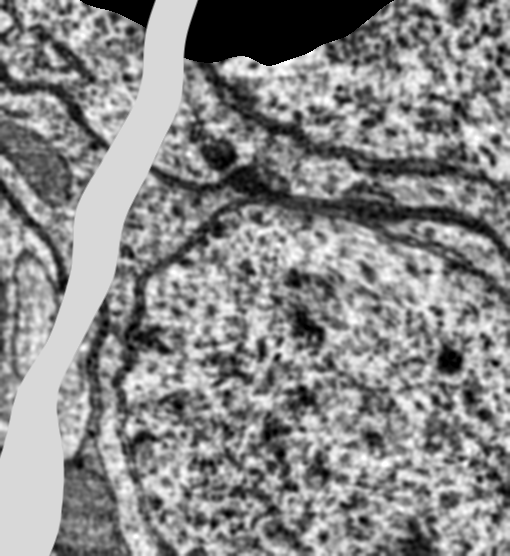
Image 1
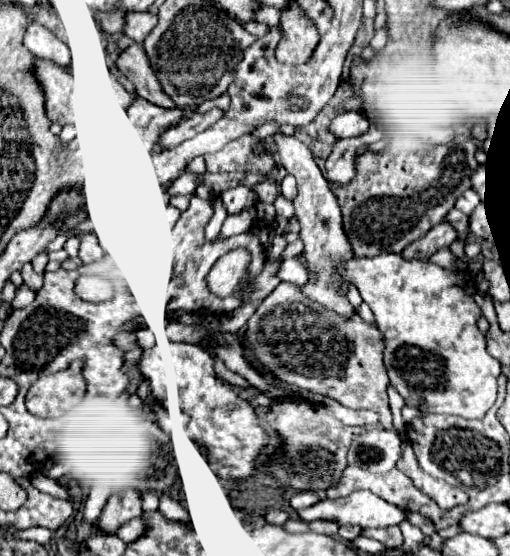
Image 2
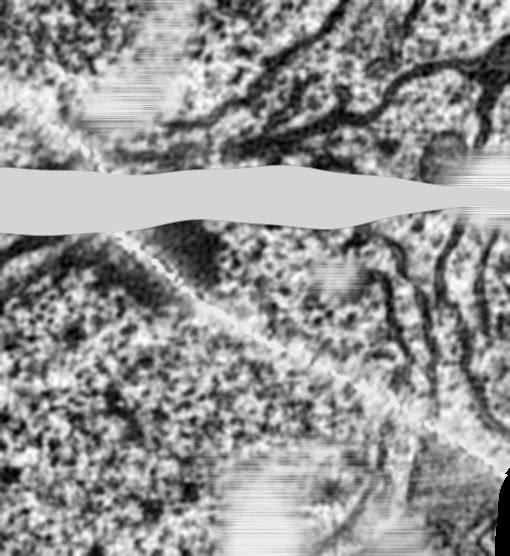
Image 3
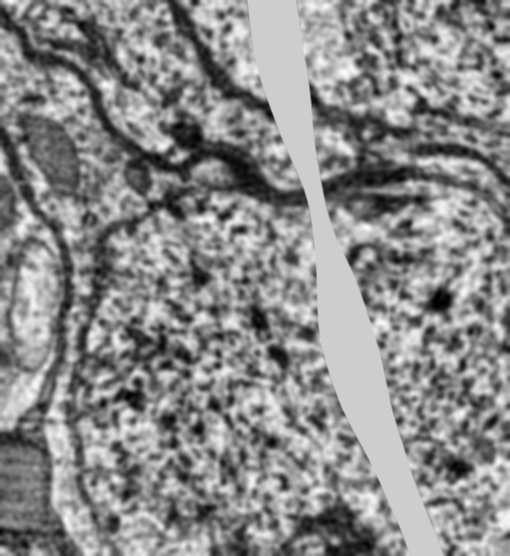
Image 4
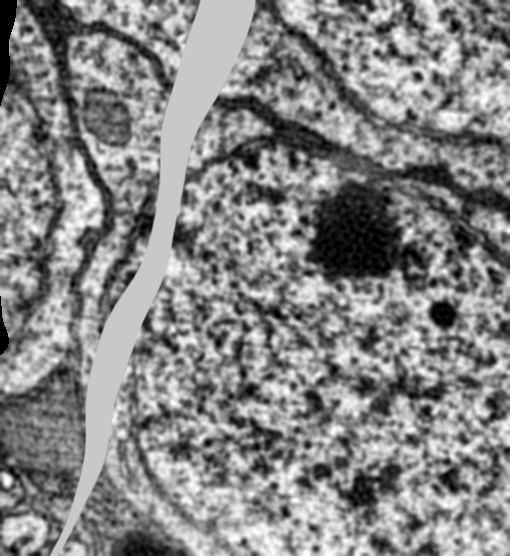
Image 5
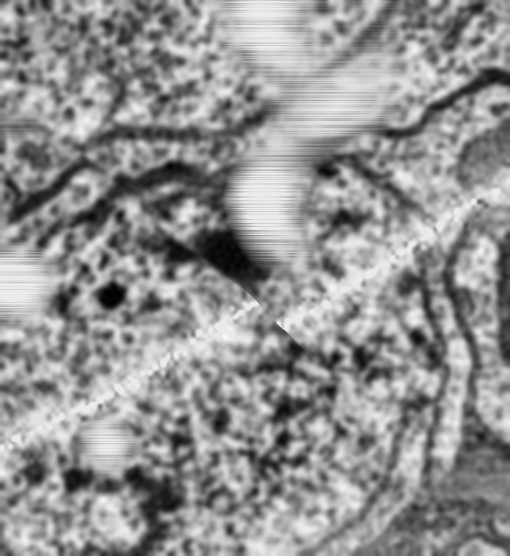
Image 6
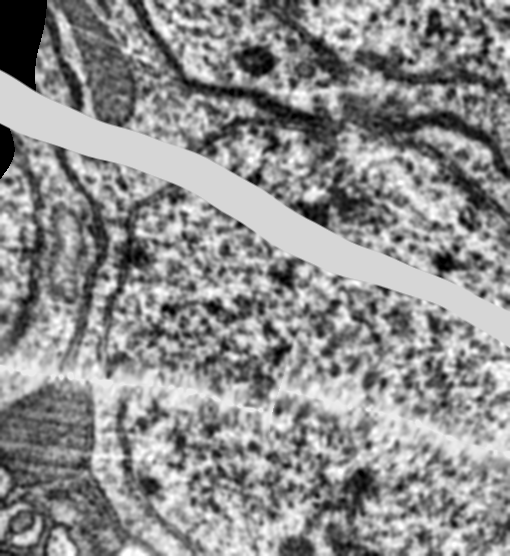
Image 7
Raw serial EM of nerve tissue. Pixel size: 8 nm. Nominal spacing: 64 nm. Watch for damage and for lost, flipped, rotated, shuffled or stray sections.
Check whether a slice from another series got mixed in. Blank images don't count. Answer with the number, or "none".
2

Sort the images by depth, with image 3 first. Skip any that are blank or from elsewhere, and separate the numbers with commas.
3, 5, 6, 7, 1, 4

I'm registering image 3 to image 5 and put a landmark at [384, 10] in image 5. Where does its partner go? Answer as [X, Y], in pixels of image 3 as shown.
[214, 8]

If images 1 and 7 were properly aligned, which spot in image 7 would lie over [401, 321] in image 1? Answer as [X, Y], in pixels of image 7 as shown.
[386, 222]

